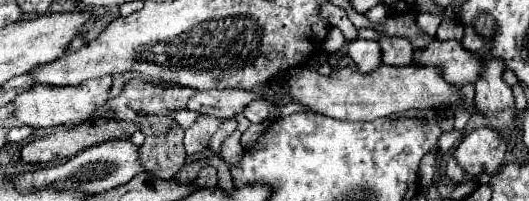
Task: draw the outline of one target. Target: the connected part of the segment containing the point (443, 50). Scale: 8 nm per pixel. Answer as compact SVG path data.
M435 40L429 48L415 52L415 62L419 66L441 66L445 80L457 86L475 84L483 68L481 60L473 52L467 52L461 42L441 42Z

